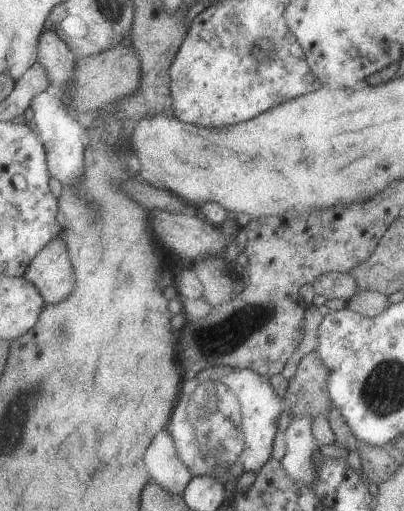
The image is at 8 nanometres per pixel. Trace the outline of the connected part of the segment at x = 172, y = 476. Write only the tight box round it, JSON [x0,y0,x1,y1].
[147,430,195,494]

